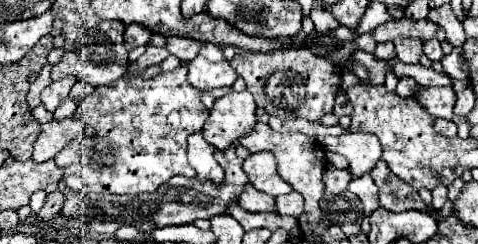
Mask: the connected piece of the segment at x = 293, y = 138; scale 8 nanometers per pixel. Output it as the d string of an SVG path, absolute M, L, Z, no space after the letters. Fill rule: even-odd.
M257 122L255 128L251 130L249 136L243 136L243 140L239 140L241 146L245 146L249 152L261 152L261 150L269 150L275 154L277 162L279 162L279 176L293 186L293 190L297 190L303 200L305 200L305 214L309 218L319 218L321 216L321 210L319 210L319 200L323 196L323 180L321 180L321 174L323 174L323 168L325 168L325 150L323 146L301 134L301 132L289 132L283 134L277 134L269 128L269 124L263 124L263 122Z

